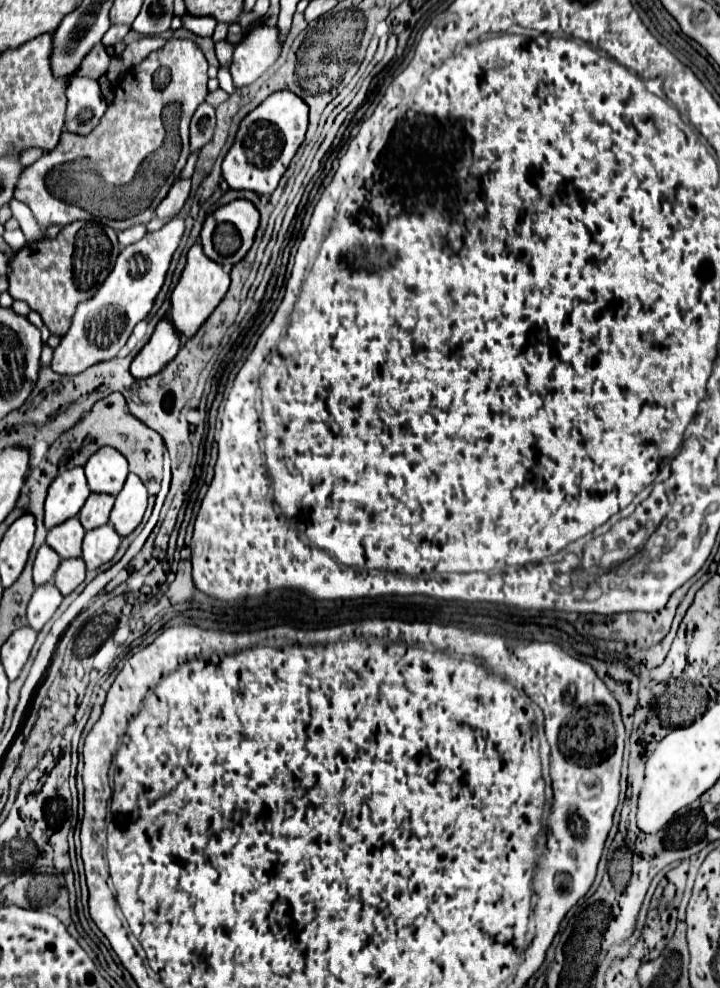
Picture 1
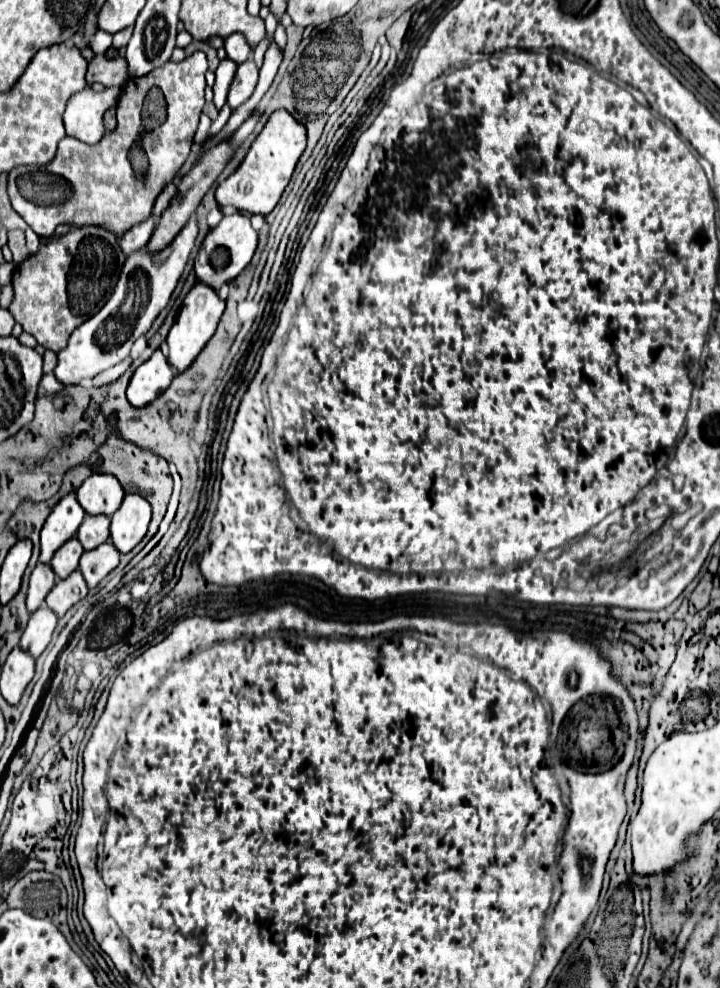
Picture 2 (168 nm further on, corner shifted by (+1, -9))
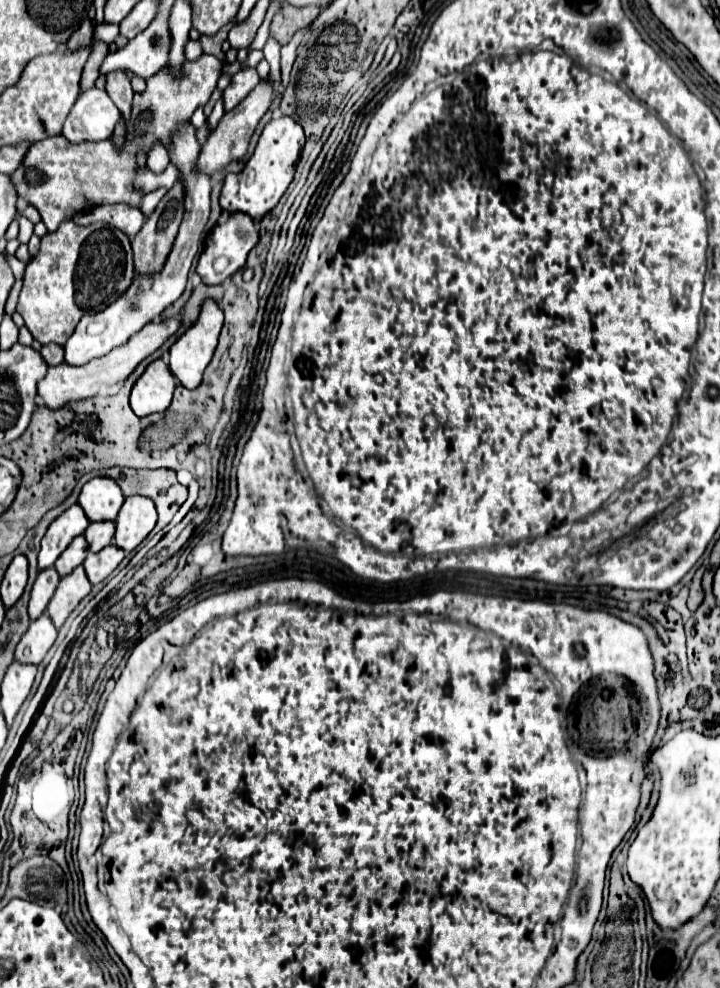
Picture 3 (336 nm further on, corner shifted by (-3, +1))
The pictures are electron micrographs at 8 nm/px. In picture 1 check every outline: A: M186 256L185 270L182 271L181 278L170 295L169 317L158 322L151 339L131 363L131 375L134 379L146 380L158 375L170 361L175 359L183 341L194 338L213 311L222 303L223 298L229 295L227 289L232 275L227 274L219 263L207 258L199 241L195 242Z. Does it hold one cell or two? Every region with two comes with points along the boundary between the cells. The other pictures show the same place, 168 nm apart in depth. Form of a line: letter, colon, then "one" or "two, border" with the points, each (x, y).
A: two, border (169, 317), (175, 332), (183, 340)

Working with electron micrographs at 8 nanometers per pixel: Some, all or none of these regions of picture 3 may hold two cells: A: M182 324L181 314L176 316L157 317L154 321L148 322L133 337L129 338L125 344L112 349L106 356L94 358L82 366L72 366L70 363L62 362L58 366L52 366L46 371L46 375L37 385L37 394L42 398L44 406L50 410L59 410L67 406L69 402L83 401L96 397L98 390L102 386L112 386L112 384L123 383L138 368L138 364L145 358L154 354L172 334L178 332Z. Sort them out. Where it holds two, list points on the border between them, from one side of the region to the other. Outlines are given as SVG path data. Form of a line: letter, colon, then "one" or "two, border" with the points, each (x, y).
A: one

